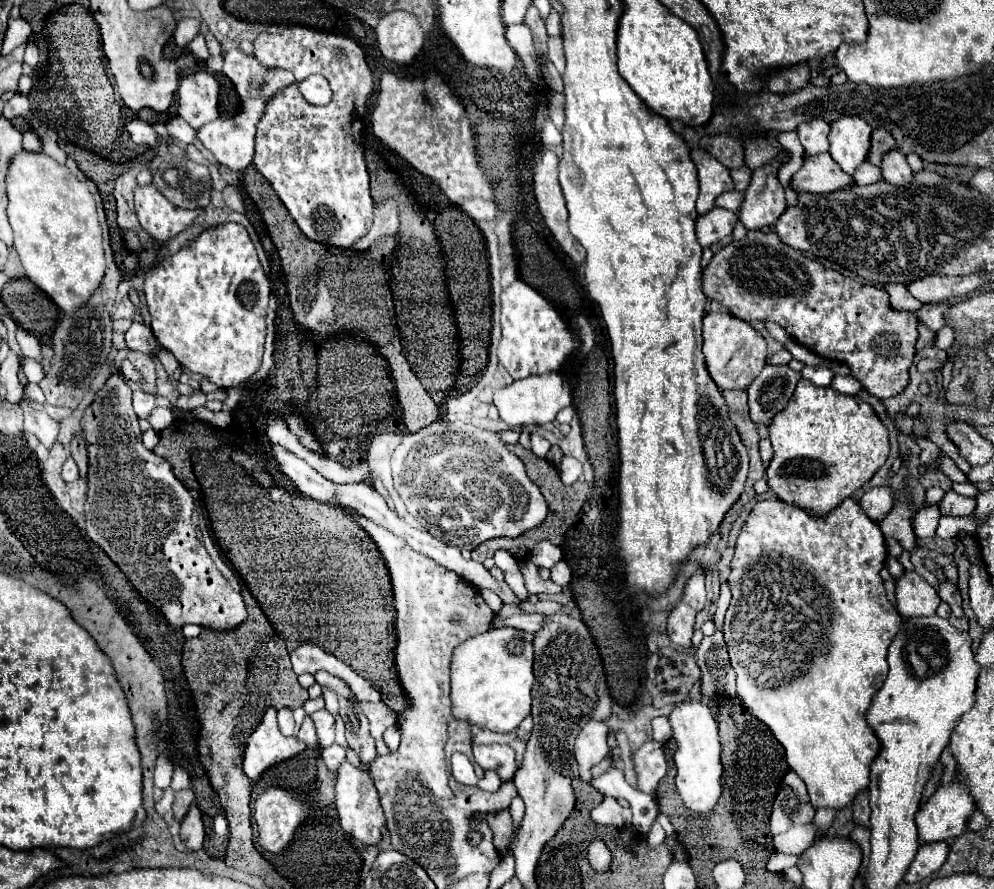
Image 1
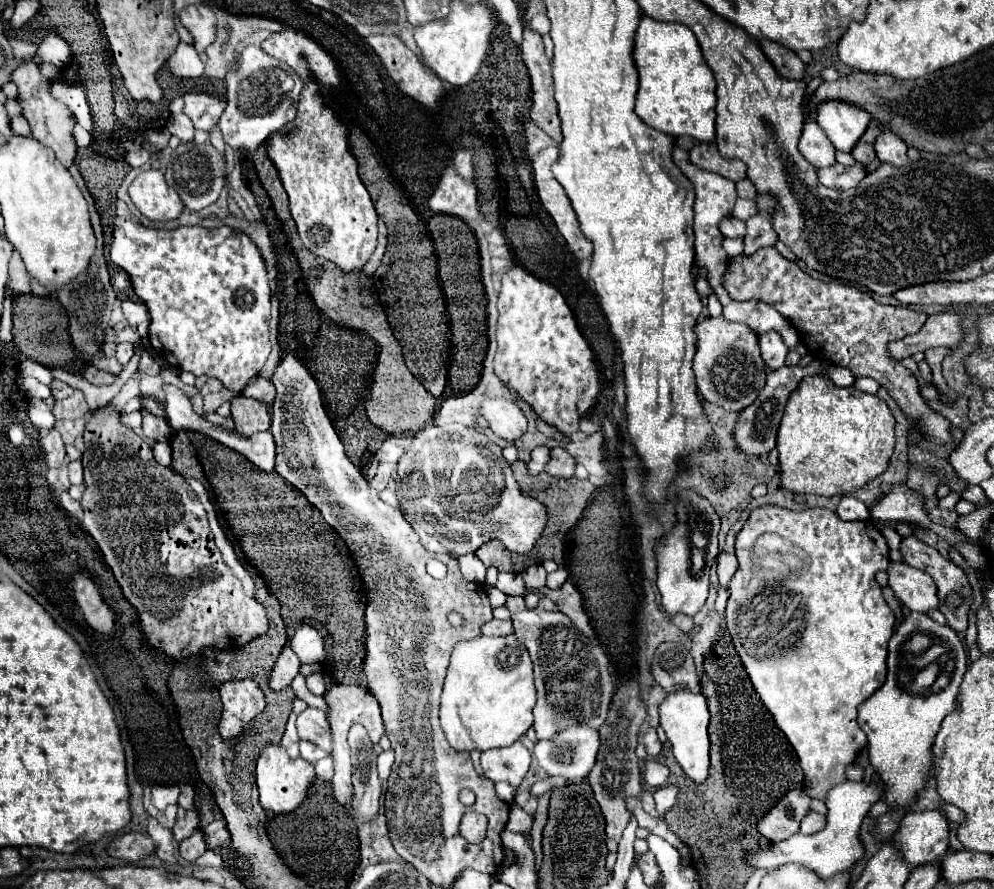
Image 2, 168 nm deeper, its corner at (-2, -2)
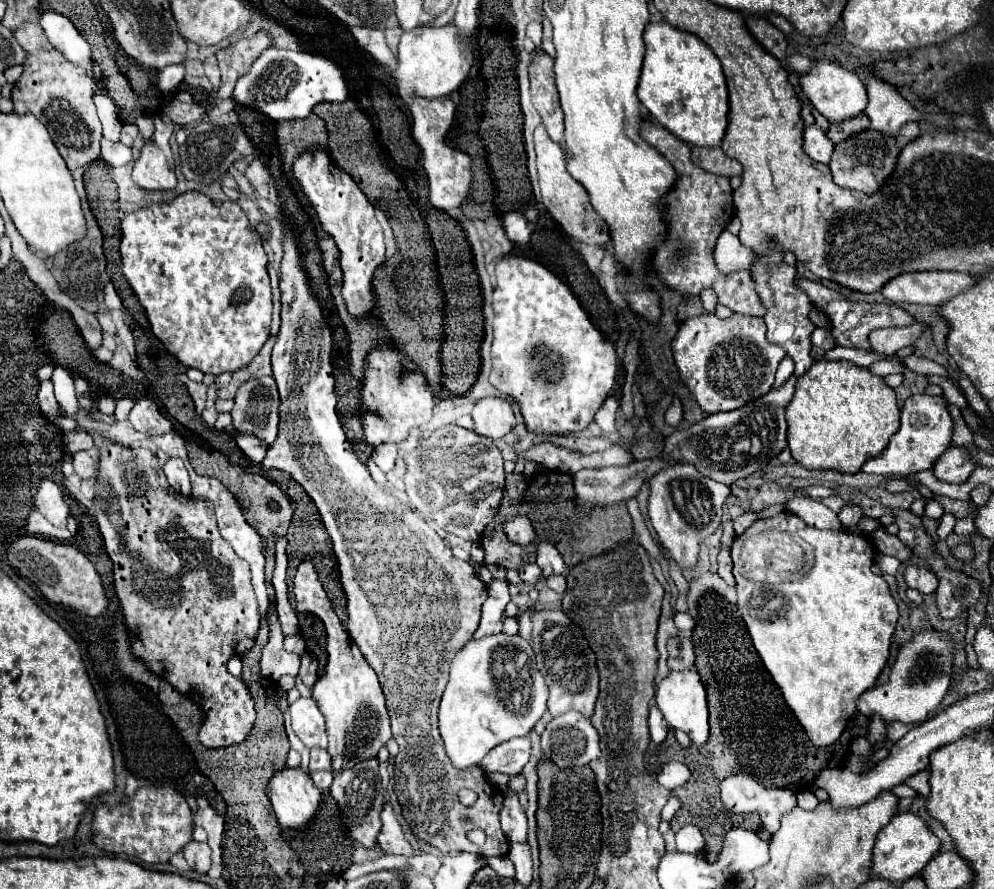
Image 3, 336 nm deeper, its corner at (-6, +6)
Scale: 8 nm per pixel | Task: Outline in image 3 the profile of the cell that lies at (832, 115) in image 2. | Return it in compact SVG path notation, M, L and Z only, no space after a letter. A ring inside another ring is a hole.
M818 60L814 70L810 70L808 74L804 74L800 78L800 88L804 90L806 98L814 104L814 108L826 116L832 124L838 122L846 122L858 114L862 114L868 106L868 92L866 92L866 84L860 80L860 76L856 72L844 70L838 64L832 64L828 60Z

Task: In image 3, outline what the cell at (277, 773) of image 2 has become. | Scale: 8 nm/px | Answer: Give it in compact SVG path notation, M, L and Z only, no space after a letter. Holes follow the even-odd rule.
M302 768L276 770L266 784L276 818L286 828L304 828L314 818L322 792L314 786L310 772Z

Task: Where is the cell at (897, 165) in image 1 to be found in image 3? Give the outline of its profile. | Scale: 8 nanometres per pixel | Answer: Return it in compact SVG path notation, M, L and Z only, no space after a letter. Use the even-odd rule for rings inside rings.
M876 76L866 78L866 88L870 98L866 114L872 122L872 128L878 130L880 134L898 136L900 128L906 122L920 121L923 118L945 128L952 124L949 114L921 114L916 108L912 108L898 92L894 92L896 90L894 86L878 80Z

